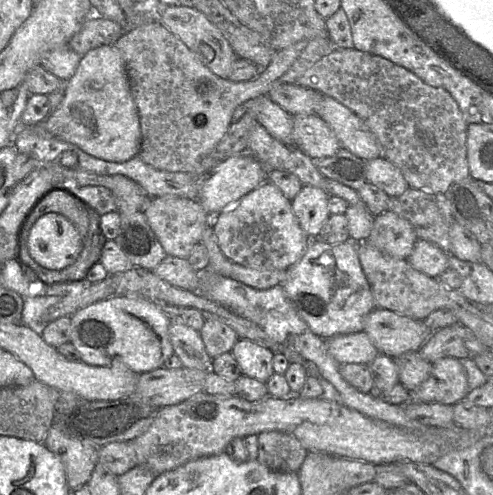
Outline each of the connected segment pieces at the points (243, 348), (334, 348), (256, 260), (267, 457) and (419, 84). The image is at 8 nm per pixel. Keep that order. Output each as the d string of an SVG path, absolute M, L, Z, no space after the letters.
M239 338L230 353L237 361L242 375L266 384L274 374L274 352L259 343Z
M363 331L337 335L327 339L326 342L328 351L341 365L369 364L380 353Z
M264 182L236 204L212 218L213 232L224 256L258 270L287 270L303 255L308 237L292 212L292 202L272 183Z
M267 431L257 435L258 460L278 472L298 473L308 451L287 432Z
M336 48L295 84L330 96L359 116L377 138L381 157L401 171L411 188L445 195L453 183L470 177L468 124L456 101L445 89L425 84L404 67L354 48Z

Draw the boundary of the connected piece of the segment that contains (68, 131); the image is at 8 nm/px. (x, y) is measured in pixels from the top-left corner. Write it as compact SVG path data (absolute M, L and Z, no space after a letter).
M101 46L81 57L74 75L67 81L62 94L61 103L44 121L28 126L22 123L21 119L21 129L29 128L45 138L55 138L74 144L89 155L106 161L121 163L137 156L141 142L139 115L130 92L125 62L117 47Z

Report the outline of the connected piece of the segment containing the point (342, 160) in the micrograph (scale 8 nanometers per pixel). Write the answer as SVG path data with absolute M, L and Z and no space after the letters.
M340 149L334 156L312 160L323 176L344 184L355 191L367 182L367 161L348 150Z

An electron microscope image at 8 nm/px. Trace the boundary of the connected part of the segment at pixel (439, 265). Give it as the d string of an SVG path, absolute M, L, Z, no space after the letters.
M418 240L407 261L416 270L437 279L449 268L449 256L449 253L437 245L428 241Z

